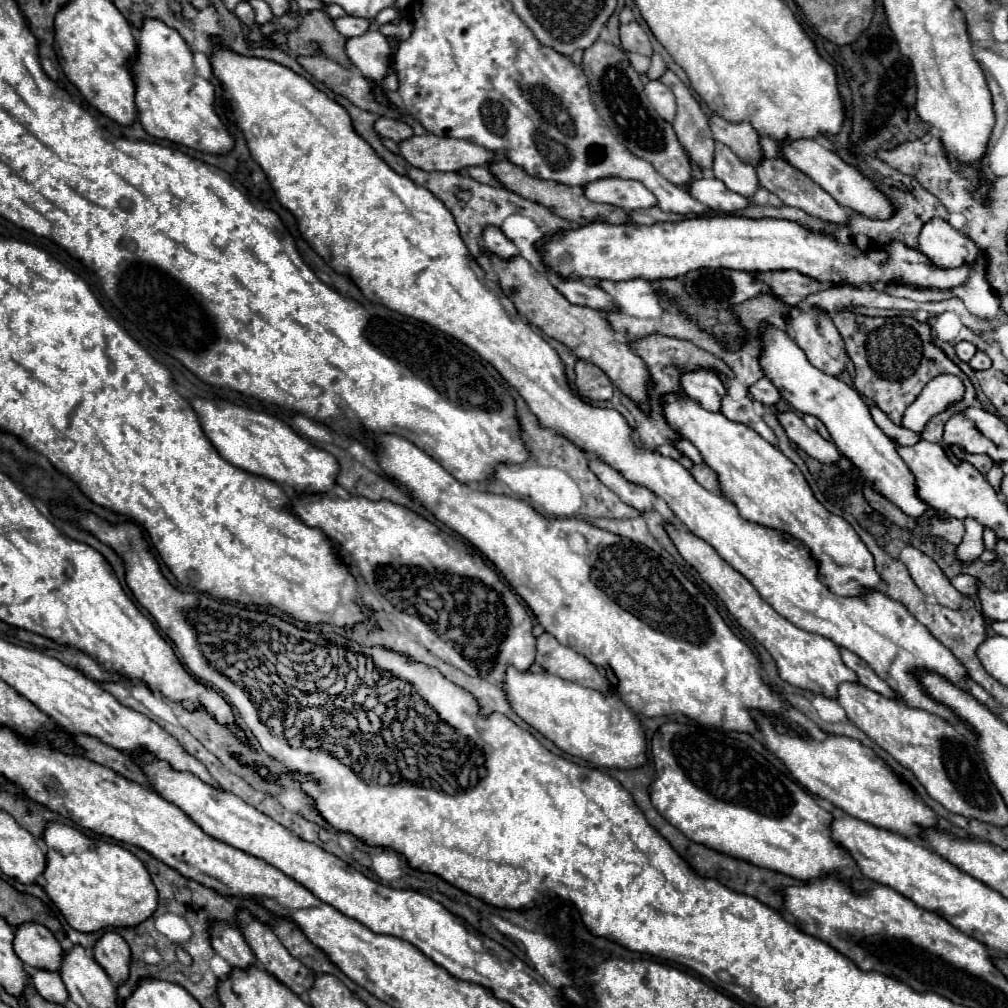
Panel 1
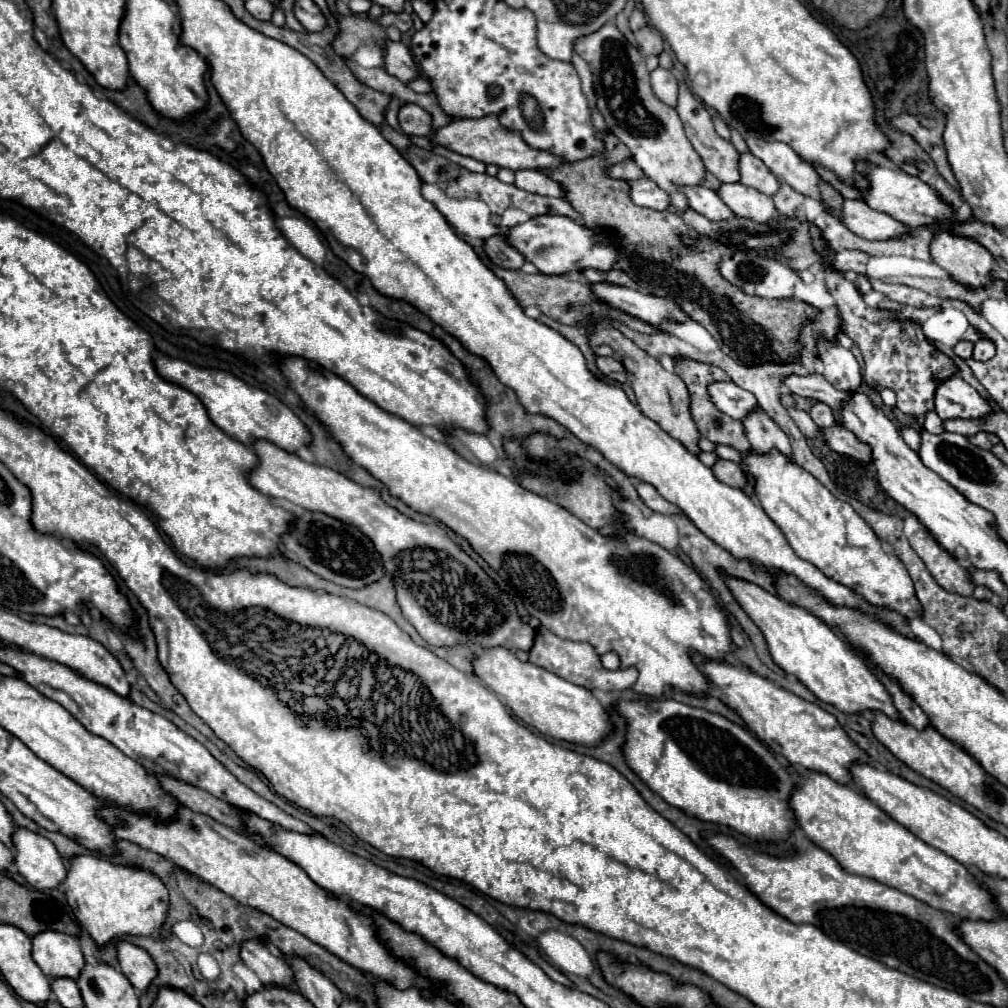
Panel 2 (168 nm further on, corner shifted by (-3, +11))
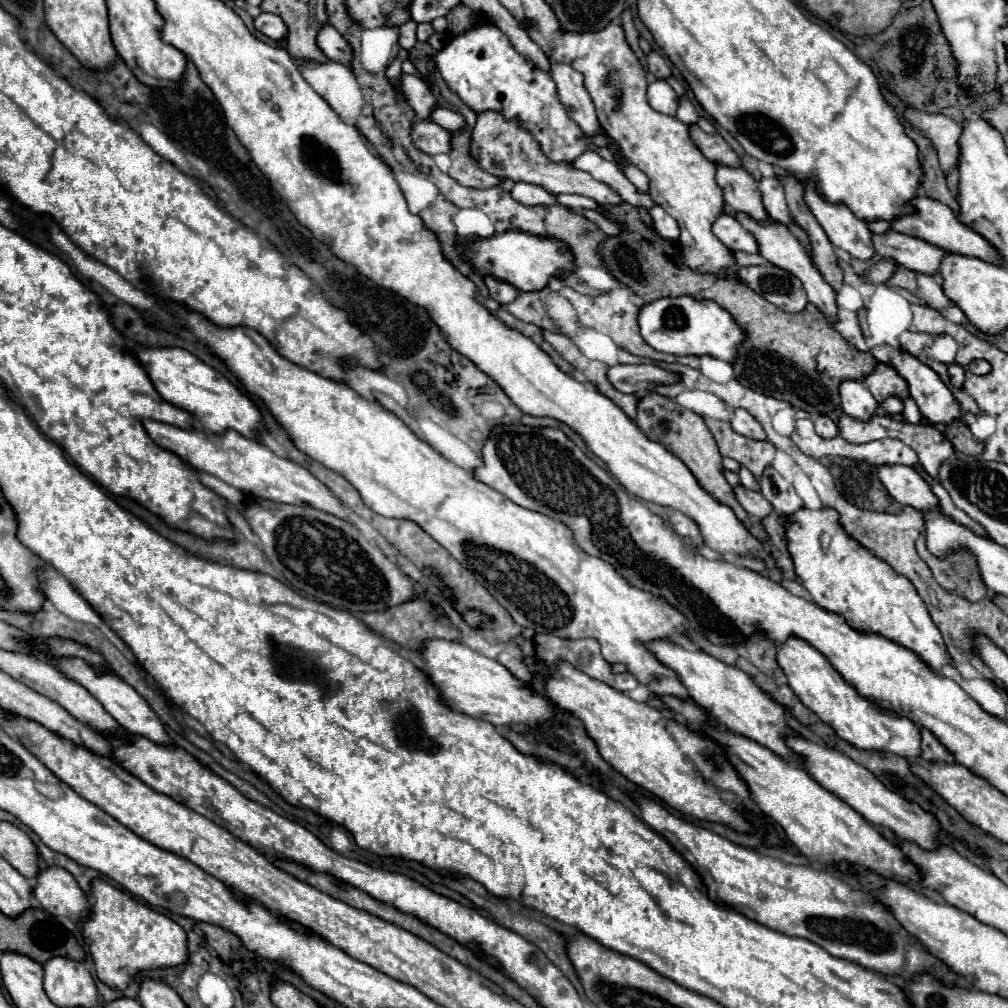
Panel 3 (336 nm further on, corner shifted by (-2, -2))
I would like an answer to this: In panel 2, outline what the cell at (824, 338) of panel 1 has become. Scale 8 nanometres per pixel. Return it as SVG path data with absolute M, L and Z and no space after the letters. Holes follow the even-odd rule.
M818 337L818 359L824 365L824 379L840 391L856 391L862 379L856 357L850 349L842 347L838 337Z

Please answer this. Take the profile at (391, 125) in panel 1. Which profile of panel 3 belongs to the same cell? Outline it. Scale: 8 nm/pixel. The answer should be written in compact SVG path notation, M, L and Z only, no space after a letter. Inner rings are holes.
M417 122L413 126L413 142L419 150L427 154L441 154L441 152L451 152L451 138L453 134L439 124L433 122Z

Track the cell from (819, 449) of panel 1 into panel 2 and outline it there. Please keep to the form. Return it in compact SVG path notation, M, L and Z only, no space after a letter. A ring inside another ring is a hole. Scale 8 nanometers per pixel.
M834 425L834 427L822 427L822 439L824 443L840 453L840 455L848 455L848 457L854 457L854 459L860 459L860 461L872 461L870 457L870 447L860 443L850 431L846 431L844 427L840 425Z

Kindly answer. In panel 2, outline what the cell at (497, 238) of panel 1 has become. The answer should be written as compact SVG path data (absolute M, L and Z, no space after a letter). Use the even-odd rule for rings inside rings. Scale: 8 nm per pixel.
M496 233L490 239L486 239L484 251L496 265L506 269L520 269L524 263L524 255L518 249L514 249L502 233Z

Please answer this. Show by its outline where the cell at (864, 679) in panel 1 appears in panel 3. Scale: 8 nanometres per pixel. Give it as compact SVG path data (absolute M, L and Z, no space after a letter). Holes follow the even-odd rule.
M921 728L921 748L923 748L921 758L925 762L945 762L945 764L953 762L953 754L927 728Z

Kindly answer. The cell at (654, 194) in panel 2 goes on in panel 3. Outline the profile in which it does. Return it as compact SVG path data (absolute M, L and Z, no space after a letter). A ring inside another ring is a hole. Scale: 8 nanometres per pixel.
M655 206L649 210L651 218L653 218L653 228L657 230L657 234L665 240L679 240L679 226L675 222L675 218L671 218L661 206Z

